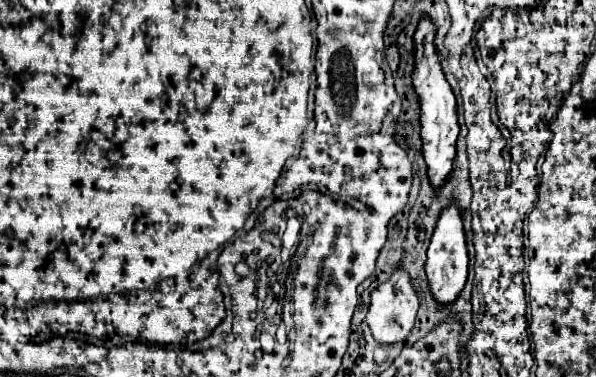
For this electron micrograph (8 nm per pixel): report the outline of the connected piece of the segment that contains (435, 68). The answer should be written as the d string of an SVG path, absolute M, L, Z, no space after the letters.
M423 18L415 32L415 72L413 72L413 86L421 100L421 140L423 140L423 156L427 162L427 174L433 188L441 188L453 170L455 160L455 142L459 136L459 122L457 122L457 102L447 84L439 54L433 44L435 38L435 24L429 18Z

